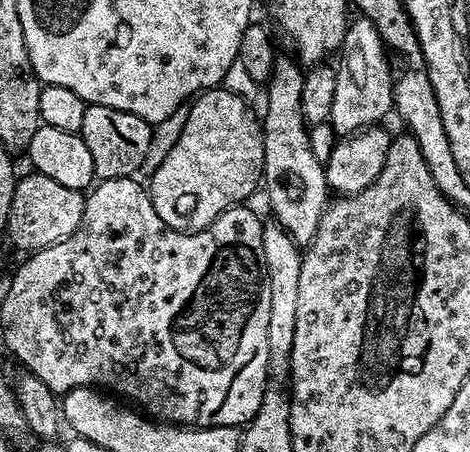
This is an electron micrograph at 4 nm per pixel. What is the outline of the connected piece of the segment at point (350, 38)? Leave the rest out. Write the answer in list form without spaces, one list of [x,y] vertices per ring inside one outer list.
[[[362,17],[350,20],[338,59],[335,74],[337,90],[333,93],[333,109],[329,127],[332,127],[339,137],[346,137],[357,131],[364,131],[366,127],[382,124],[383,118],[387,114],[390,116],[393,111],[395,81],[388,48],[383,42],[381,33],[373,25],[373,21]]]

